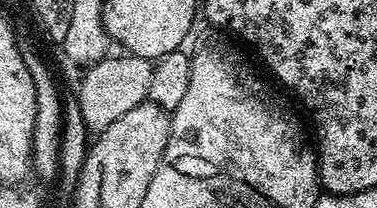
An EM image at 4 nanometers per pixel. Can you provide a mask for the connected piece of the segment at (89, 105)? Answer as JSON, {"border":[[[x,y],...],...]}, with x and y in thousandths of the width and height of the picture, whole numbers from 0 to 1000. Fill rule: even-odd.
{"border":[[[284,264],[225,337],[218,413],[202,428],[218,563],[231,625],[263,639],[281,625],[332,538],[390,481],[395,399],[403,389],[411,317],[385,274]]]}

